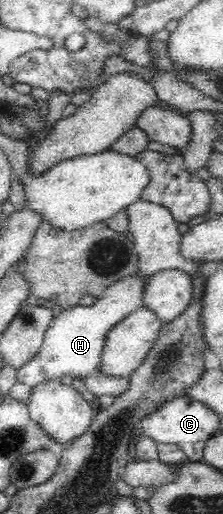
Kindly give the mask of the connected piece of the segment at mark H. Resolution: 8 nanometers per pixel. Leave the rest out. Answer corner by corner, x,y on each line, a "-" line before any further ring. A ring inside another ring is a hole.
134,273
133,276
109,284
102,295
97,297
93,306
87,307
79,304
61,311
57,317
51,320
44,333
42,348
37,355
17,370
16,381
25,383
29,387
35,387
43,385
44,382
61,378
62,375
71,375
77,380
79,377
85,377
91,371
97,370
108,331
141,306
143,287
146,281
147,279
144,279
143,276
137,276

